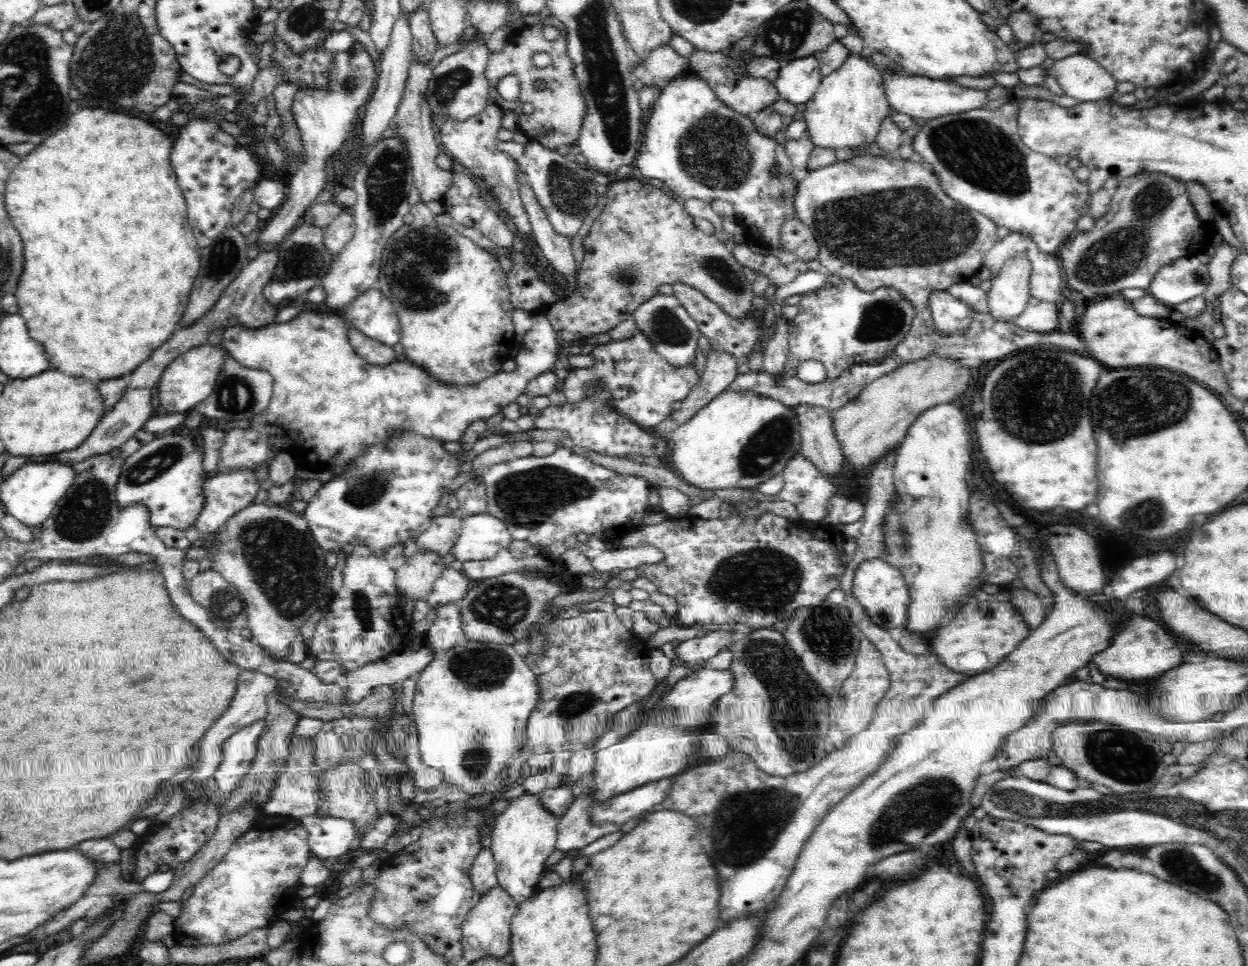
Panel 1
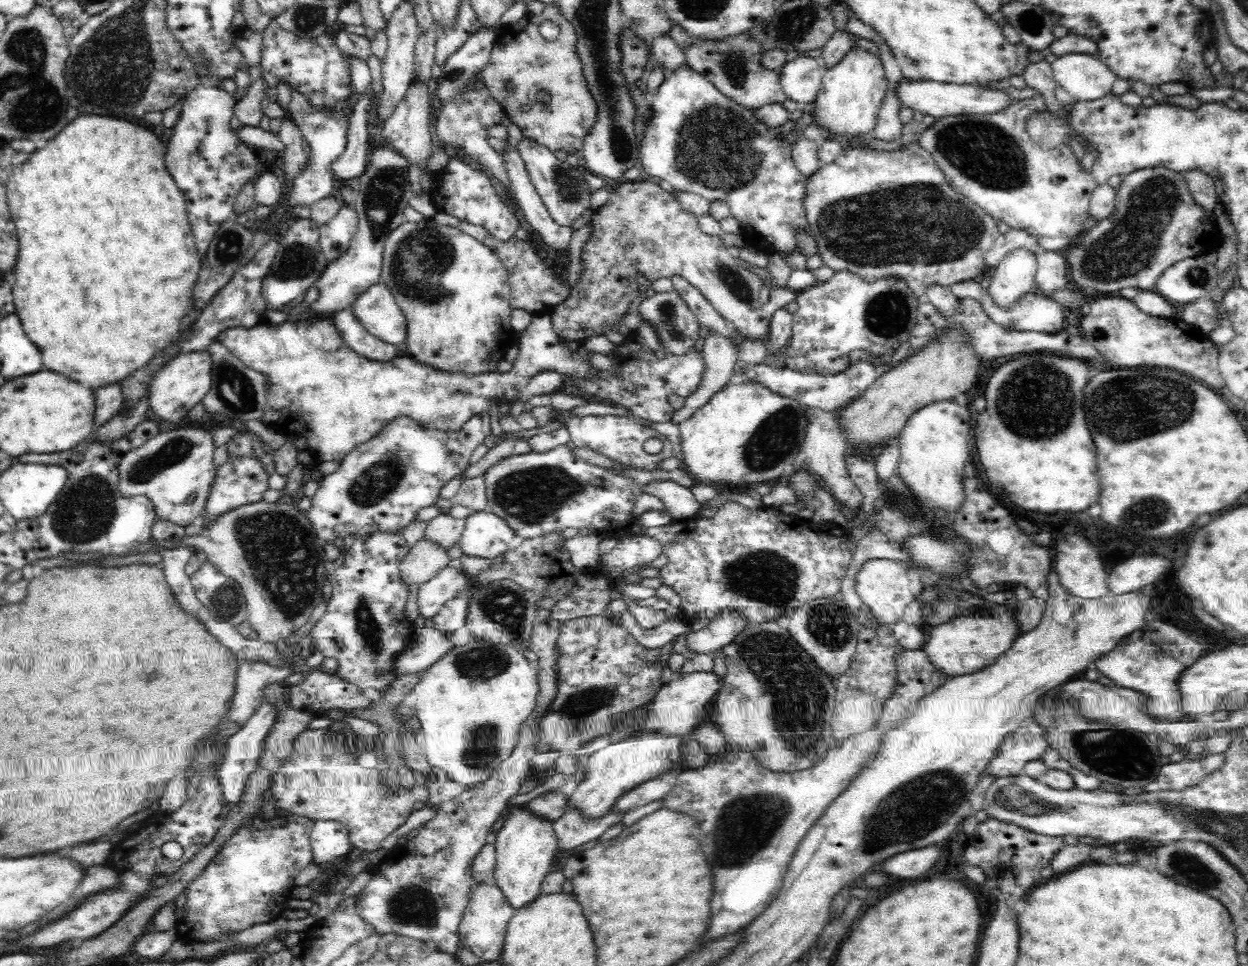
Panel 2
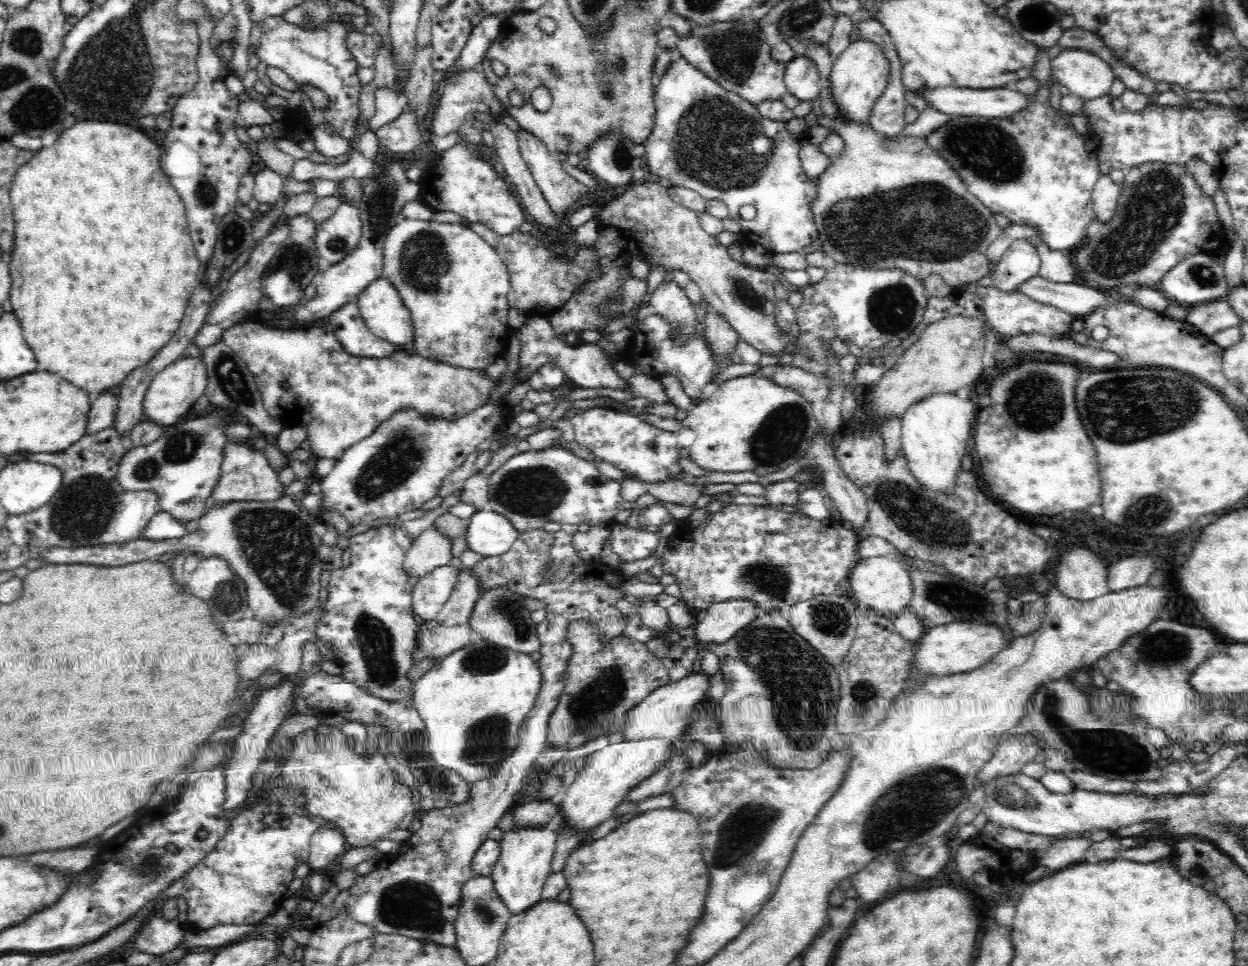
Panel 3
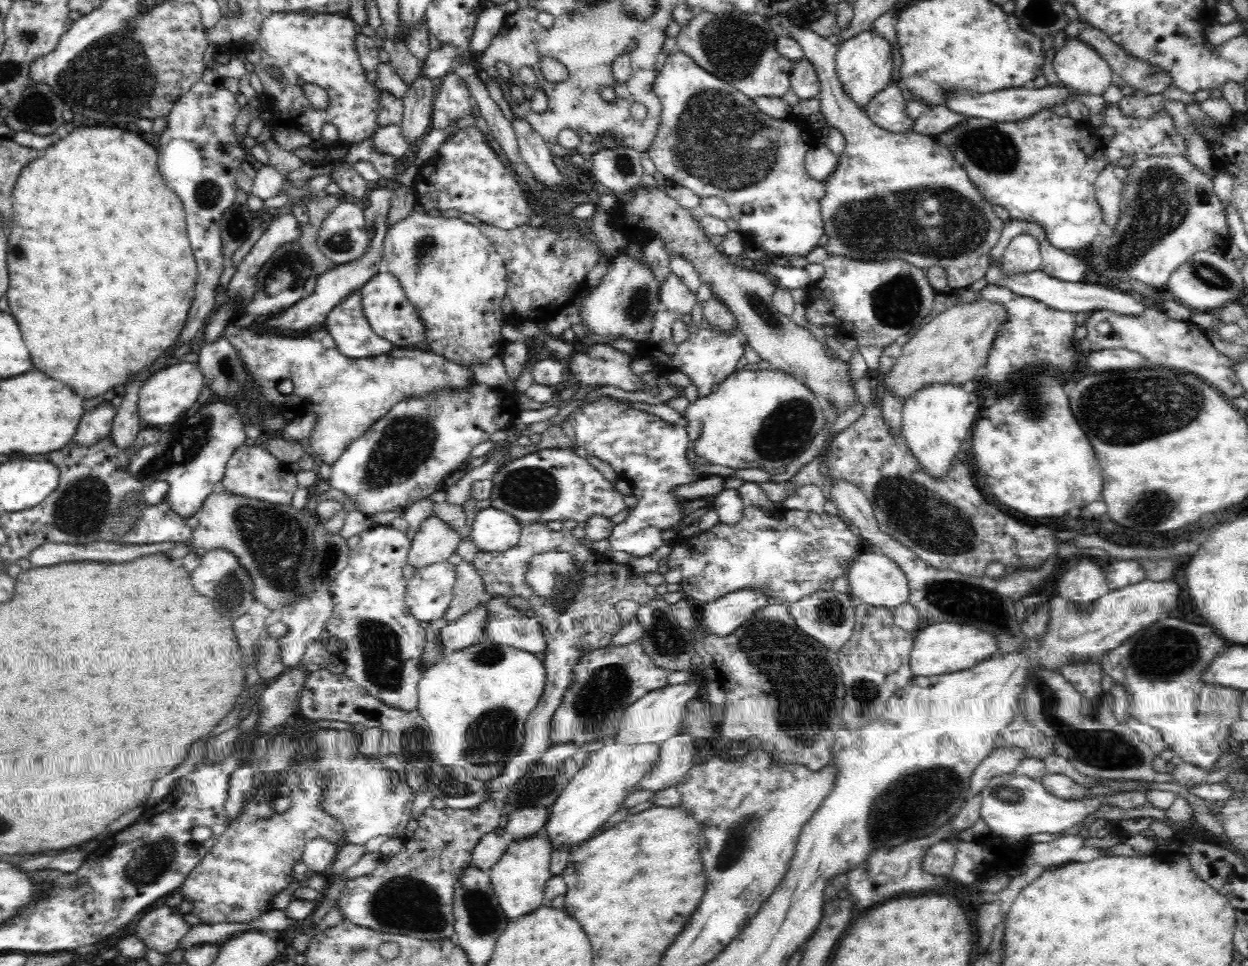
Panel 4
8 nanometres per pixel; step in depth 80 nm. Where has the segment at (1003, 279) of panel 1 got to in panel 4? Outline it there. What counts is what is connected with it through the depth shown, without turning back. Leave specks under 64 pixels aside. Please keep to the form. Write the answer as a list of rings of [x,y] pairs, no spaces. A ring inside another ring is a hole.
[[[1029,234],[1013,235],[1012,240],[1000,261],[1000,271],[1008,277],[1029,274],[1040,270],[1040,244]]]

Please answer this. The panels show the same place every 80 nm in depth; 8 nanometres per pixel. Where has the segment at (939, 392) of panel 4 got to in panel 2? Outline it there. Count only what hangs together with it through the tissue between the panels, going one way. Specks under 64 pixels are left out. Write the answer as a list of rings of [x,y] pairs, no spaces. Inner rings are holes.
[[[954,399],[932,402],[906,420],[899,438],[897,473],[919,500],[920,506],[941,508],[947,512],[960,510],[964,504],[962,480],[970,471],[968,442],[974,437],[973,428],[967,406],[958,405]]]

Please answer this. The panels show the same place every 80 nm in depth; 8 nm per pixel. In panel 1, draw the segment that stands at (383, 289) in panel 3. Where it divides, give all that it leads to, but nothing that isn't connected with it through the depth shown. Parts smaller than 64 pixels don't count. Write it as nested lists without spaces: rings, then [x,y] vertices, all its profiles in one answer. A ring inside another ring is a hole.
[[[376,286],[357,296],[342,308],[340,314],[346,315],[349,324],[372,340],[391,347],[399,342],[398,315]]]

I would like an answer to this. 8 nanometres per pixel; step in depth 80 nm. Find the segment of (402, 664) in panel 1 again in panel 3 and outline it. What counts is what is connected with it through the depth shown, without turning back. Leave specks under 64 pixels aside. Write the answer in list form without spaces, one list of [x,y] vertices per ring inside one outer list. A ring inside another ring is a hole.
[[[422,625],[417,632],[417,649],[411,654],[413,662],[422,658],[443,659],[452,651],[466,646],[470,642],[472,628],[466,626],[442,626],[427,628]]]

